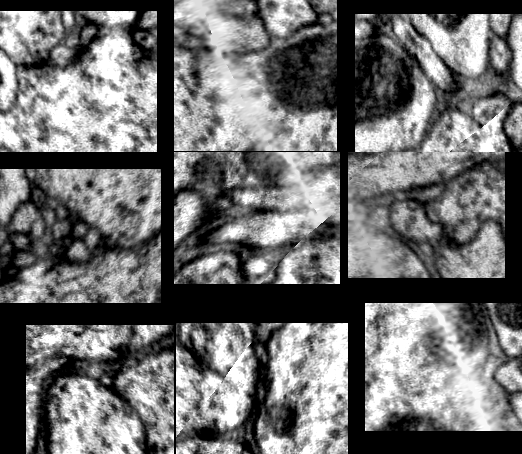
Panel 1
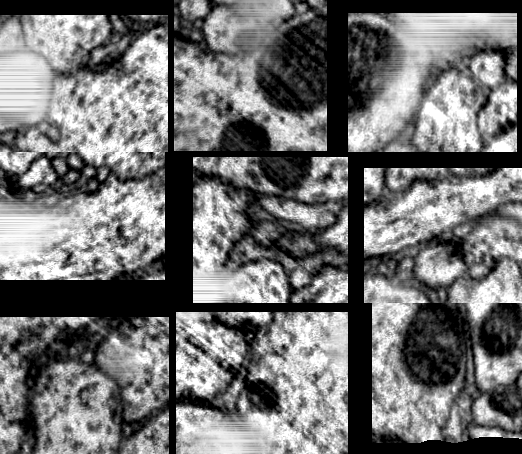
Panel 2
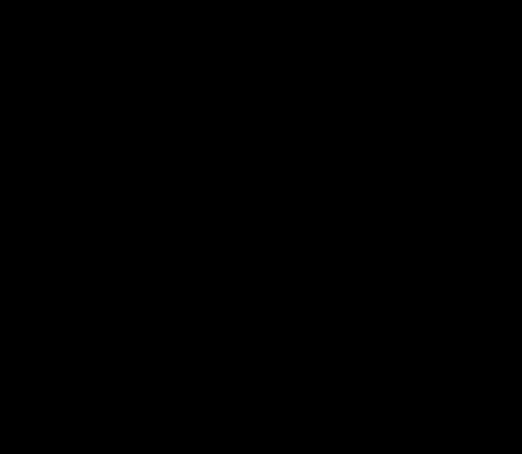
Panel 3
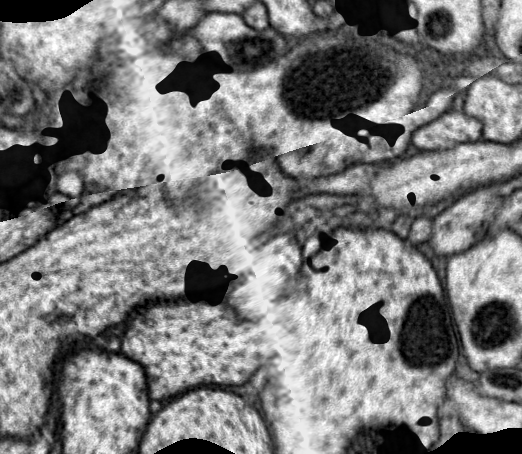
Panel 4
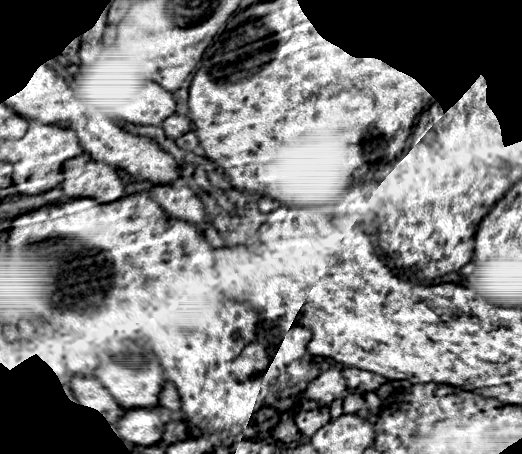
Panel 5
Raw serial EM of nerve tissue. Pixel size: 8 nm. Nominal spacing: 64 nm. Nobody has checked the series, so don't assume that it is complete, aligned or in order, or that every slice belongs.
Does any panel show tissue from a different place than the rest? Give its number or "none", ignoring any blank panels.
none

